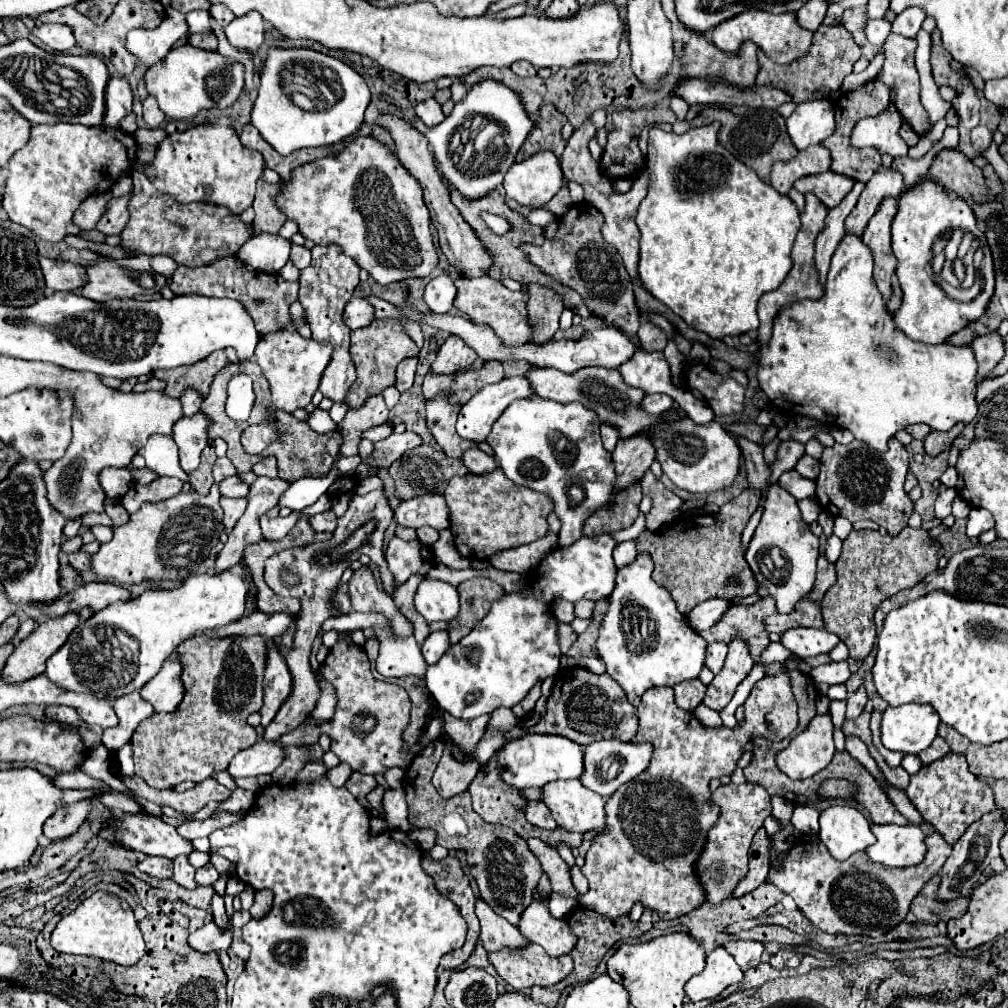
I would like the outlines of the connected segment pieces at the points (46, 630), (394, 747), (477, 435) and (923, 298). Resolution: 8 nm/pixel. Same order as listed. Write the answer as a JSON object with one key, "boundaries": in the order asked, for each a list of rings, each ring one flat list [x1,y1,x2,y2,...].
{"boundaries":[[[71,612,61,618,47,618,15,646,13,654,1,672,1,680,7,684,19,684,45,672,45,662,67,640,67,636,79,624,79,614]],[[341,634,339,644,335,644,335,650,331,650,321,664,321,676,331,680,339,698,331,724,315,724,308,717,293,732,280,738,279,742,284,747,312,745,318,743,319,734,325,732,333,740,333,752,341,758,341,762,347,762,359,774,377,776,385,774,385,770,393,766,407,770,413,760,413,754,405,752,401,742,401,732,409,722,411,710,407,692,395,684,379,682,371,676,367,654,361,646,351,642,351,634]],[[525,376,505,378,497,384,483,386,467,404,461,406,457,416,457,432,463,440,483,442,491,432,493,422,503,414,503,410,519,398,529,398,533,392]],[[923,178,917,186,905,190,905,194,899,198,899,212,891,226,891,247,897,259,896,276,899,278,901,290,903,290,903,304,895,312,895,324,901,328,911,340,919,340,925,344,943,344,949,336,965,328,969,322,979,320,993,296,995,288,994,265,991,252,987,252,985,246,985,258,979,272,985,280,983,292,969,302,967,306,963,302,947,298,947,294,933,282,931,262,933,262,933,244,937,238,941,238,947,230,967,230,975,234,979,240,983,240,983,232,977,226,975,214,969,208,967,202,955,198,951,192,945,192,939,188,933,180]]]}

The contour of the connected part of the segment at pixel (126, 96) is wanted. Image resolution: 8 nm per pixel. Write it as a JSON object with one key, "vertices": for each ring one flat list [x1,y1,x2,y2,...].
{"vertices":[[115,76,109,80,109,84,105,88,105,104,107,104,105,126,117,128,119,120,123,116,131,114,131,104,133,104,133,92,125,78]]}

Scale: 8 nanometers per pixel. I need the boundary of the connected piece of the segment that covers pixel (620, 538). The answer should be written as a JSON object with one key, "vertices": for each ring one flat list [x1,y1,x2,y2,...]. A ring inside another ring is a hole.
{"vertices":[[639,512,639,516,635,520,634,524,627,528,611,533,611,536,618,542,624,542,632,539,636,539,643,530,646,529,645,514]]}

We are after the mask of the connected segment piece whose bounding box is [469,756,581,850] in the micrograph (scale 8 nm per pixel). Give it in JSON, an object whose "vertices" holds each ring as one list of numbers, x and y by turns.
{"vertices":[[495,756,491,758,489,762,489,770,481,770,479,776,475,776,475,780,471,782,469,786,469,794,473,798,473,810,485,820,485,822,491,822,491,824,503,824,503,826,509,826,515,830,517,836,521,836,523,840,527,838,539,838,543,840,545,844,557,848,559,844,567,844,571,850,573,848,579,848,581,844,581,836,579,834,573,834,573,832,563,832,561,830,543,830,543,828,537,828,537,826,531,826,525,816,515,816,515,808,519,808,519,804,525,804,525,798,519,794,519,790,515,788,509,788,509,784,503,784,503,780,499,780,499,774,495,772]]}

